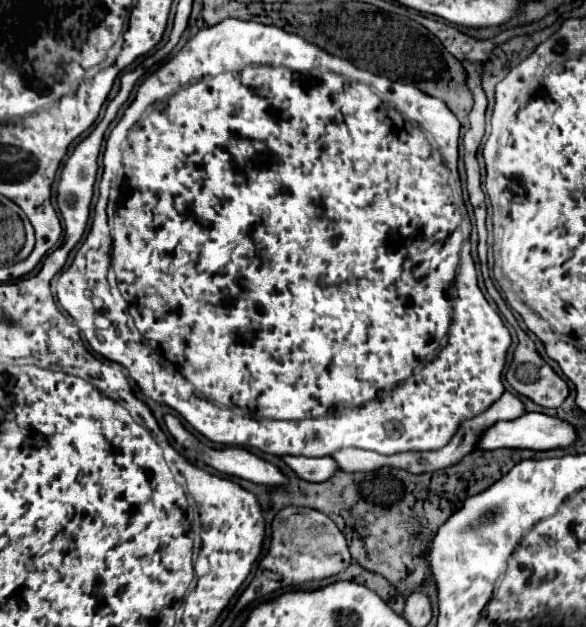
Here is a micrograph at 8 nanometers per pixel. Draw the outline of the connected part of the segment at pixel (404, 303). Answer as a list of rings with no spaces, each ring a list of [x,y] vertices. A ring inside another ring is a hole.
[[[225,19],[225,21],[221,21],[221,23],[217,23],[217,25],[209,27],[209,29],[201,29],[193,39],[189,39],[183,45],[183,49],[169,63],[161,65],[153,75],[149,75],[139,85],[135,101],[125,109],[123,117],[119,119],[119,123],[109,133],[107,143],[105,143],[105,155],[103,155],[103,177],[101,177],[101,183],[99,183],[99,193],[101,195],[97,199],[95,215],[93,215],[93,223],[91,223],[91,231],[89,231],[91,237],[79,247],[79,251],[77,251],[73,263],[71,263],[73,269],[69,267],[69,269],[65,269],[59,275],[57,285],[55,285],[57,301],[71,315],[71,319],[75,321],[75,325],[81,329],[81,333],[85,335],[85,339],[87,339],[87,343],[89,343],[89,347],[91,347],[93,353],[97,353],[97,355],[101,355],[101,357],[105,357],[109,361],[115,361],[121,367],[125,367],[129,371],[131,379],[137,383],[139,391],[147,399],[153,399],[153,401],[159,401],[163,405],[173,407],[193,429],[197,429],[203,437],[207,437],[213,443],[237,445],[237,447],[255,447],[255,449],[259,449],[263,453],[271,453],[271,455],[305,455],[305,457],[325,457],[325,455],[331,455],[333,451],[343,449],[343,447],[359,447],[359,449],[369,449],[369,451],[385,453],[385,455],[399,453],[399,451],[435,451],[435,449],[441,449],[455,435],[455,431],[459,429],[459,423],[463,419],[471,419],[473,415],[483,413],[483,409],[487,409],[491,403],[495,403],[501,397],[501,393],[503,393],[501,371],[503,371],[503,365],[505,365],[505,353],[507,353],[507,349],[511,345],[511,335],[505,329],[499,313],[495,311],[493,305],[487,303],[485,295],[477,287],[477,271],[475,271],[469,240],[472,223],[463,199],[462,184],[458,172],[458,146],[459,121],[447,109],[447,105],[441,99],[429,97],[429,95],[421,93],[413,85],[403,85],[403,83],[397,83],[397,81],[389,81],[387,77],[379,77],[379,75],[373,75],[369,71],[363,71],[363,69],[355,67],[352,61],[345,61],[341,57],[327,55],[317,45],[307,43],[299,35],[285,33],[279,27],[261,25],[261,23],[253,23],[253,21]],[[107,217],[109,217],[109,227],[111,227],[111,219],[115,219],[115,231],[123,231],[123,235],[131,235],[131,239],[135,239],[135,243],[139,243],[139,247],[141,247],[139,259],[111,259],[111,233],[109,233],[109,227],[107,227]],[[111,263],[141,263],[141,267],[113,267]],[[112,303],[128,304],[127,311],[133,317],[133,321],[135,321],[135,326],[137,327],[135,335],[137,337],[133,339],[131,335],[127,335],[125,341],[133,341],[133,343],[117,343],[115,327],[109,327],[105,331],[99,331],[95,327],[95,323],[93,323],[95,321],[95,314],[101,312],[102,306],[113,305]],[[409,377],[411,377],[411,387],[401,387],[403,379],[409,379]],[[271,417],[305,417],[305,419],[271,419]]]

